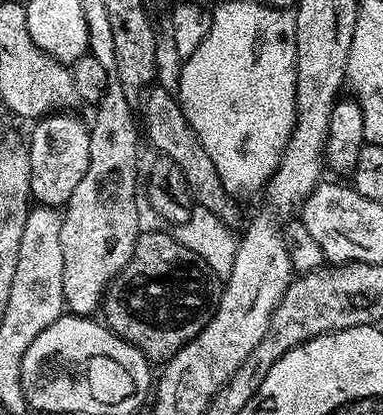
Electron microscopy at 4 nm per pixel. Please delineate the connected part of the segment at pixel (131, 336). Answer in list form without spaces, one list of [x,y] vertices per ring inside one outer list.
[[[145,230],[137,239],[134,245],[134,253],[132,254],[132,260],[122,268],[120,272],[116,274],[112,284],[108,286],[108,290],[104,297],[102,304],[102,319],[106,324],[109,331],[113,331],[120,339],[125,339],[130,345],[134,345],[140,350],[143,355],[146,356],[149,361],[156,365],[163,365],[172,359],[189,341],[196,336],[206,324],[212,319],[212,315],[215,311],[215,306],[220,302],[220,292],[222,290],[222,283],[220,277],[213,273],[206,261],[203,261],[202,257],[198,256],[198,253],[190,253],[190,249],[186,249],[186,245],[182,245],[175,237],[175,234],[169,233],[168,235],[164,231],[148,231]]]

